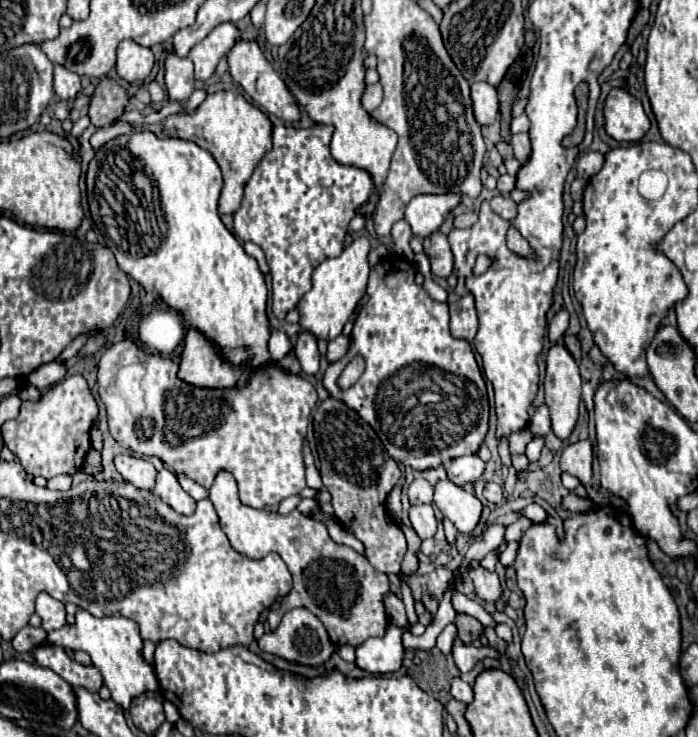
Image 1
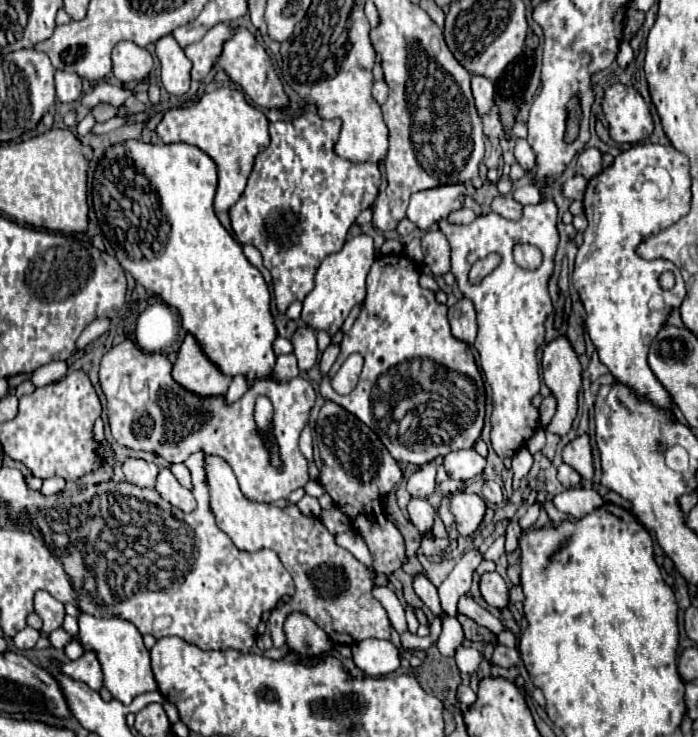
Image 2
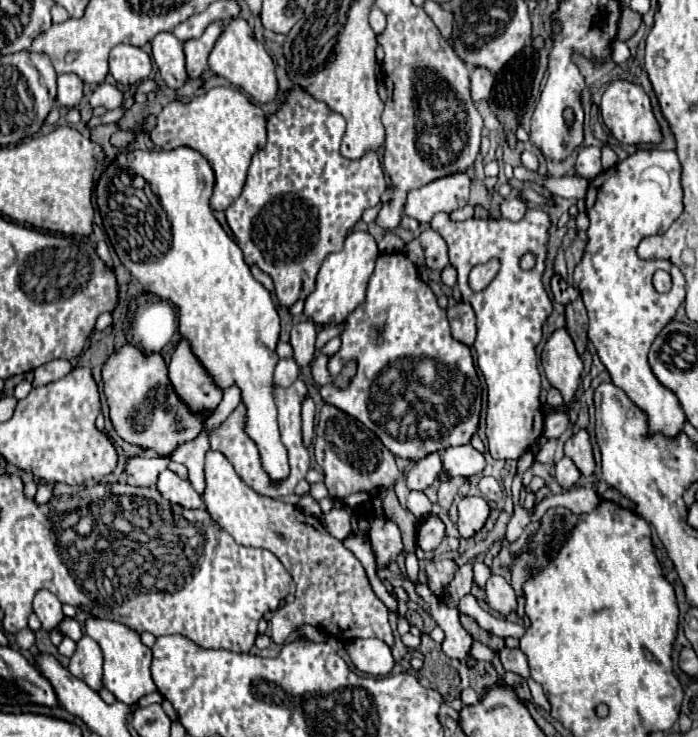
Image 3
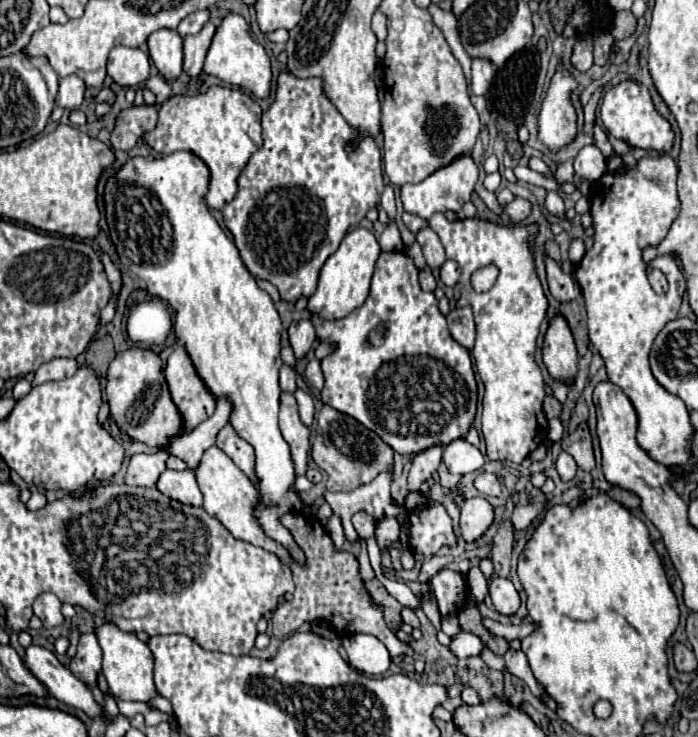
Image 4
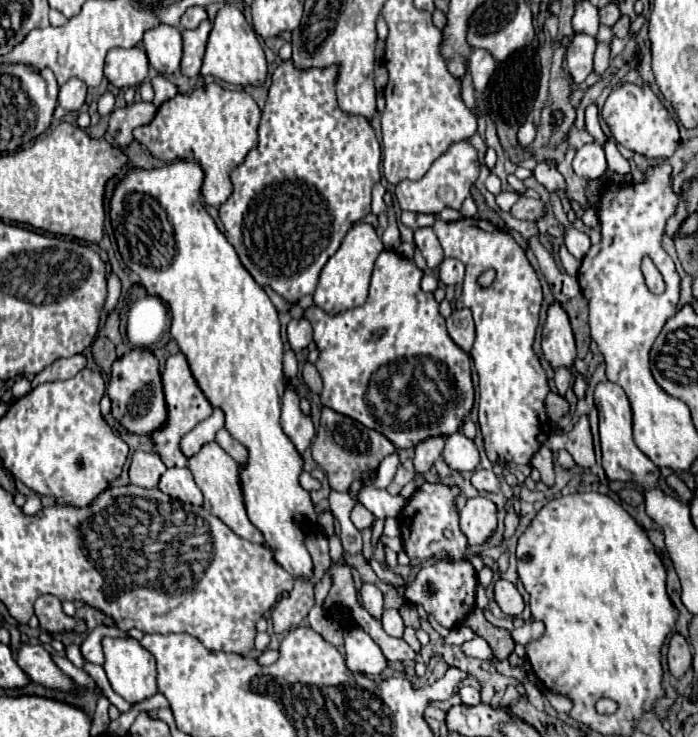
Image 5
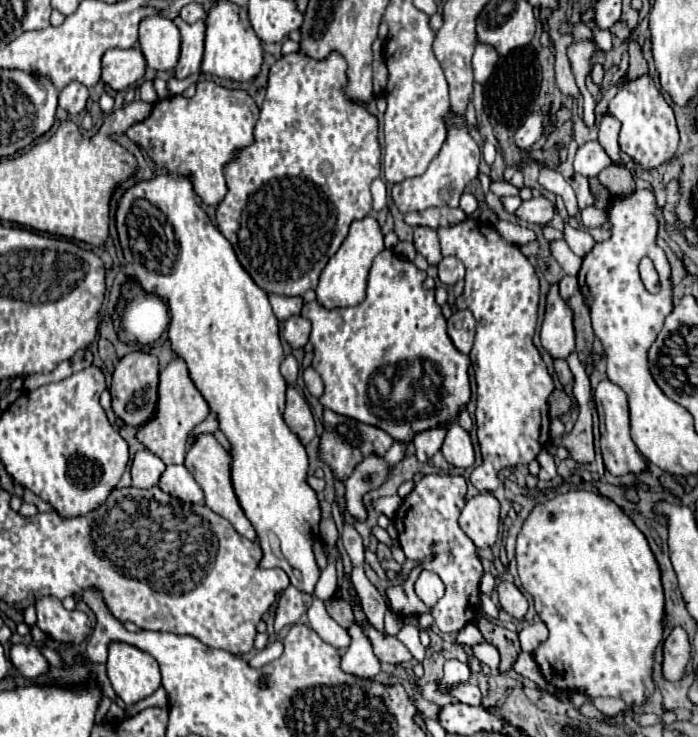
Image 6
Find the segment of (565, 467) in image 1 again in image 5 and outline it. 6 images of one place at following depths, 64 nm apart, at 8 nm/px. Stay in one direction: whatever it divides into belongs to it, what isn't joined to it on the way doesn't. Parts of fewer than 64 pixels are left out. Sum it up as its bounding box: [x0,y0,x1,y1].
[544,416,594,468]

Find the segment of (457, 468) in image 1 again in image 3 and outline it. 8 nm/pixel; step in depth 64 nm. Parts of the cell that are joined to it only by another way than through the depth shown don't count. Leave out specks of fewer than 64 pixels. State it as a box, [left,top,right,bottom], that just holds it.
[440,444,486,478]

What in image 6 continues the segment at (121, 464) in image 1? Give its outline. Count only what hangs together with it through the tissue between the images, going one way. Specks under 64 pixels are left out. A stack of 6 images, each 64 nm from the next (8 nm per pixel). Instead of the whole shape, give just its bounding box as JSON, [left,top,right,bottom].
[130,450,166,488]

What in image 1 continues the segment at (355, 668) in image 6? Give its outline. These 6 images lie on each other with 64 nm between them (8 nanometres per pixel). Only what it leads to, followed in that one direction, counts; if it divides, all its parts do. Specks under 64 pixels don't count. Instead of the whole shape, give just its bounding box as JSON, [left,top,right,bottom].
[356,624,406,674]

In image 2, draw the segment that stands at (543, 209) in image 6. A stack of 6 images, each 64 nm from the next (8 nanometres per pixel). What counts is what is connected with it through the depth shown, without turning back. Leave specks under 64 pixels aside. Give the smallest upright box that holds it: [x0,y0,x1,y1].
[490,194,522,220]

